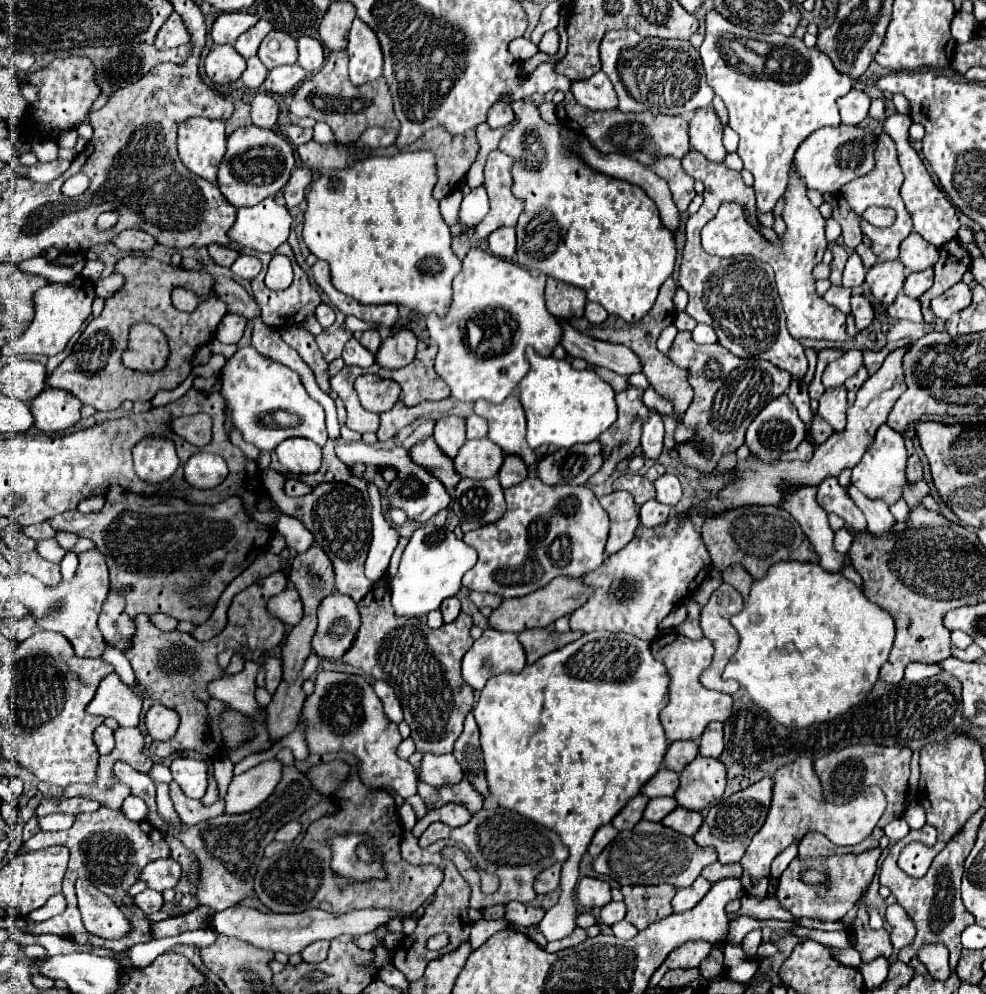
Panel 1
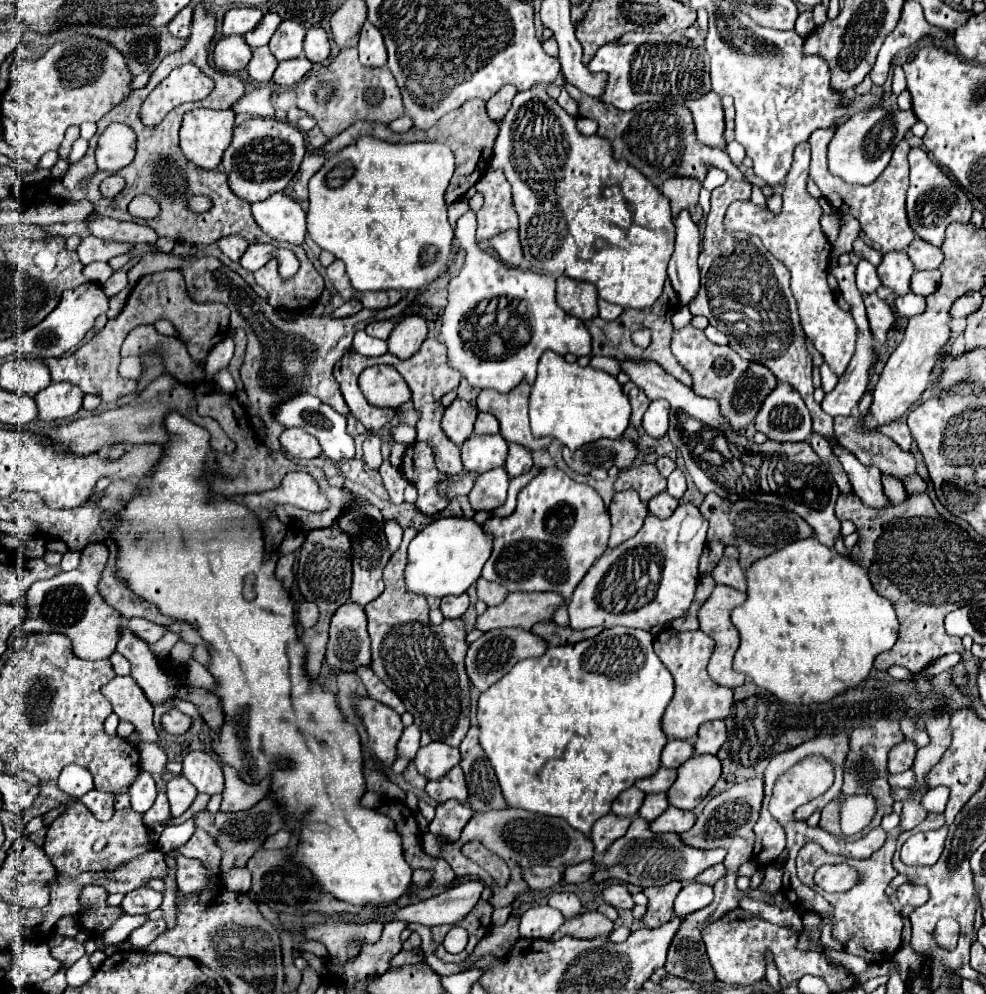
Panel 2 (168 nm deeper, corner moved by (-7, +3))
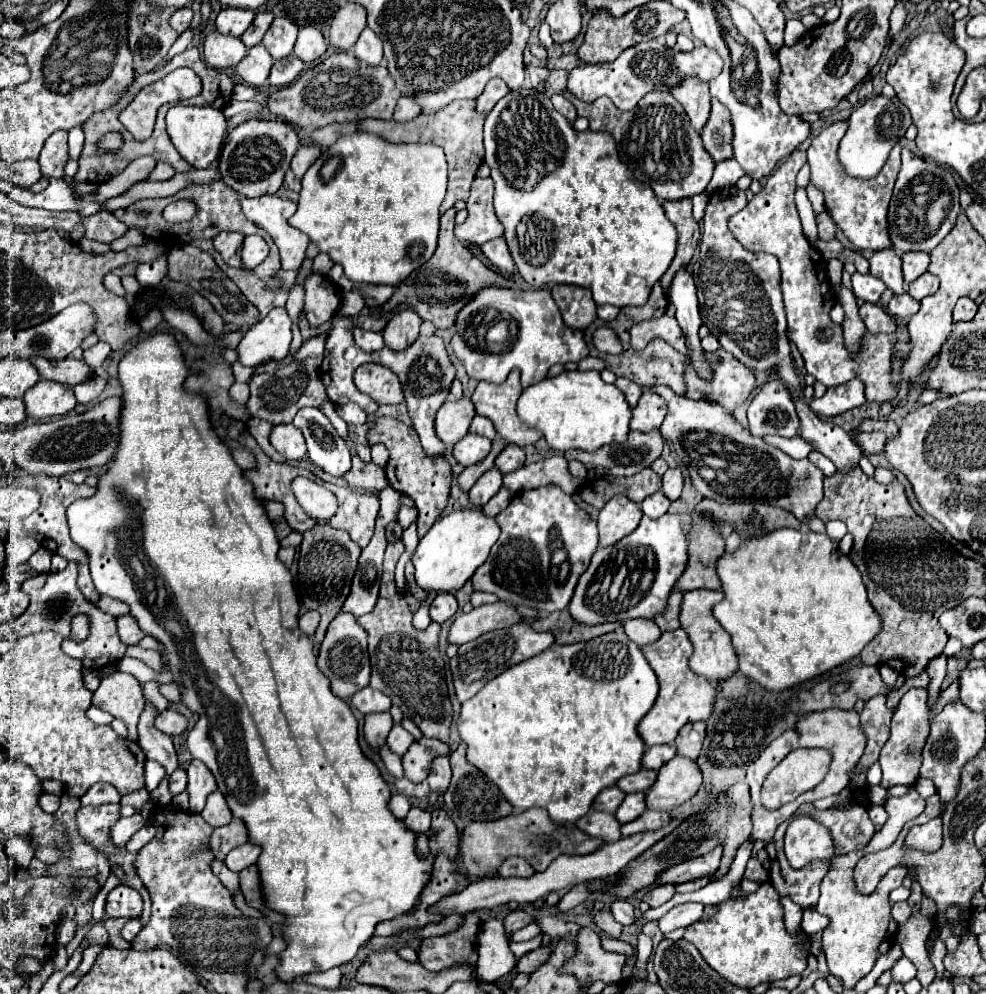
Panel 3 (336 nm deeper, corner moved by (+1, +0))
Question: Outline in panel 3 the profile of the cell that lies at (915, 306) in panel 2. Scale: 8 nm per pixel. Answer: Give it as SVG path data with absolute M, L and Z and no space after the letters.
M908 293L894 295L892 301L888 303L888 311L900 319L910 319L914 313L918 313L918 309L920 309L920 303L912 299Z

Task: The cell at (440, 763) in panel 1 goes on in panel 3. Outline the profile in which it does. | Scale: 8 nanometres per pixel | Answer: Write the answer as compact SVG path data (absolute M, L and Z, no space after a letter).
M428 737L414 741L410 745L410 749L406 751L406 755L402 757L406 777L414 783L424 781L428 777L432 759L436 759L440 755L450 755L450 747L446 743L442 743L438 739L428 739Z

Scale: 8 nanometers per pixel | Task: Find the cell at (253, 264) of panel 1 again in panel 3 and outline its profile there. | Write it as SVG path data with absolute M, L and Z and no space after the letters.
M250 235L242 243L242 267L246 271L252 271L256 265L260 265L268 257L270 249L268 243L260 235Z

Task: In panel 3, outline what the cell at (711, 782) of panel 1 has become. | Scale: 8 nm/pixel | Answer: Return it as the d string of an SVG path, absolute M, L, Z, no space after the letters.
M676 755L658 771L656 783L646 793L646 805L656 811L672 811L690 801L700 785L702 775L698 763Z

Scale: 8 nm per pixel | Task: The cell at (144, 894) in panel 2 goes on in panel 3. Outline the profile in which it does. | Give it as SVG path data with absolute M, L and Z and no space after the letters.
M120 883L108 893L106 901L108 917L140 917L142 913L142 897L132 887Z

